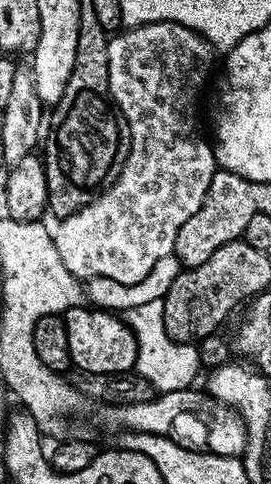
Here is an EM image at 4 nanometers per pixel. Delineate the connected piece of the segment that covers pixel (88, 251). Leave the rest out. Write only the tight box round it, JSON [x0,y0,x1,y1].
[53,22,217,285]

